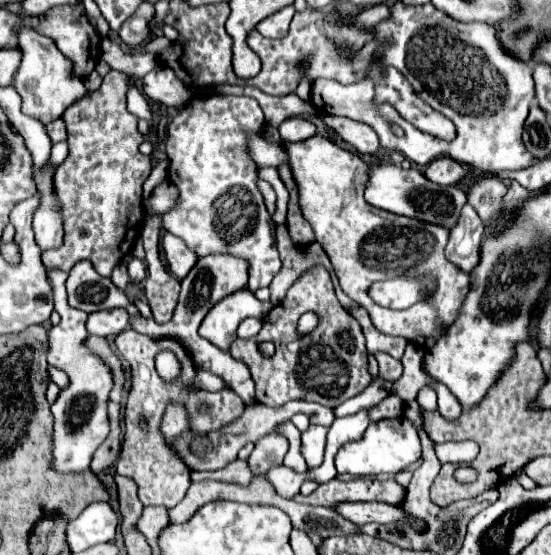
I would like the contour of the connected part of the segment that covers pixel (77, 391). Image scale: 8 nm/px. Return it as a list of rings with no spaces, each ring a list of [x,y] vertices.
[[[46,268],[48,282],[52,284],[54,292],[54,310],[60,314],[60,324],[50,330],[50,352],[48,364],[64,370],[70,378],[70,386],[60,392],[58,400],[52,404],[54,414],[54,468],[58,472],[82,472],[90,468],[90,460],[94,450],[104,442],[108,436],[108,416],[106,416],[106,402],[108,392],[112,388],[112,374],[108,366],[94,356],[90,350],[82,346],[86,332],[86,312],[70,308],[66,300],[64,282],[68,274],[60,268]]]

